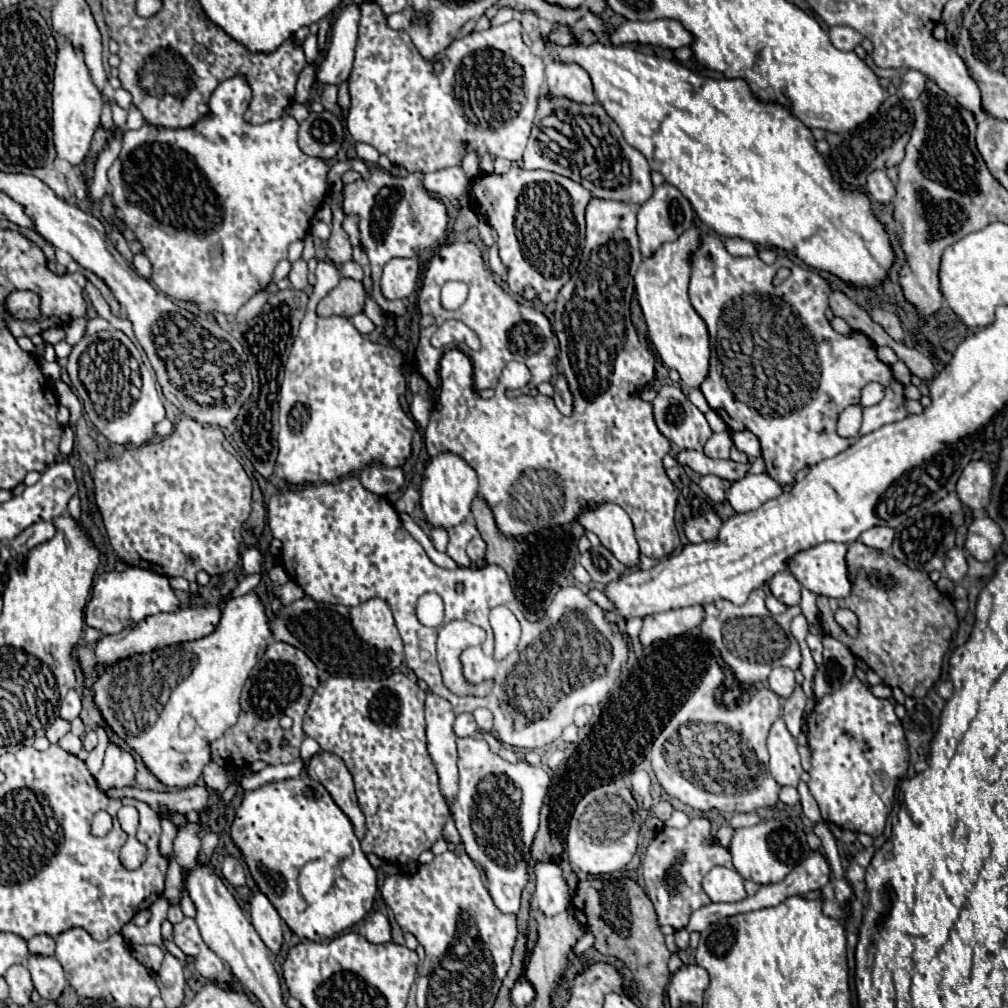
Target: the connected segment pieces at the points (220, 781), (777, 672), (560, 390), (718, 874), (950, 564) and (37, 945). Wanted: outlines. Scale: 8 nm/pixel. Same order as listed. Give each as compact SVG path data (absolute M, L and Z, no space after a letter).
M207 763L205 769L203 769L203 779L205 779L205 785L209 789L215 789L219 793L223 793L227 789L227 775L225 775L225 769L219 767L217 763Z
M775 667L775 669L771 671L771 675L769 675L767 685L769 685L769 689L775 691L779 697L787 699L787 697L791 697L791 693L795 691L797 681L795 681L795 675L793 675L791 669L787 669L787 667Z
M557 373L555 381L553 381L553 387L555 387L555 393L553 393L553 401L557 405L557 409L563 413L563 415L571 415L571 405L573 405L573 399L571 399L571 391L567 387L567 381L561 373Z
M715 867L703 877L703 891L713 903L735 903L747 897L743 877L735 869Z
M955 547L955 549L951 549L951 551L947 553L945 571L947 571L947 575L949 575L949 579L951 579L953 583L959 583L959 581L965 577L965 573L967 573L967 559L965 559L963 549Z
M35 935L35 937L31 937L31 941L27 941L27 945L29 945L31 953L39 953L39 955L55 953L55 939L47 937L47 935Z

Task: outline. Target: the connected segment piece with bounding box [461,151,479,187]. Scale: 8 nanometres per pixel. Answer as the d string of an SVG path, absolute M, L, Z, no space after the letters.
M475 151L467 153L461 165L463 165L463 171L465 171L467 179L469 179L469 183L467 183L467 187L469 187L469 185L471 185L471 179L477 177L477 173L479 173L479 155L477 155Z

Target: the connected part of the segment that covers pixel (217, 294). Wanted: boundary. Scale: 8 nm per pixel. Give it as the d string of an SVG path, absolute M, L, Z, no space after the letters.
M243 75L229 77L215 87L215 91L209 97L209 113L205 117L201 117L193 127L187 127L187 129L163 129L163 127L159 127L157 129L157 127L145 123L137 131L127 131L123 137L121 153L107 171L109 183L113 187L113 193L111 193L113 203L119 209L123 223L135 233L135 237L143 245L143 253L149 257L149 261L153 265L153 275L151 275L153 283L175 301L193 301L203 313L211 313L211 311L219 311L225 315L237 313L239 307L243 307L255 293L263 291L269 285L269 281L273 279L275 265L287 257L287 247L293 241L299 241L307 235L309 225L311 225L311 217L315 215L323 197L329 191L329 183L327 183L329 165L325 165L317 157L305 155L297 145L299 123L291 115L283 115L277 121L267 121L263 125L251 125L243 119L243 113L247 111L249 101L251 101L251 87L247 85L247 79Z

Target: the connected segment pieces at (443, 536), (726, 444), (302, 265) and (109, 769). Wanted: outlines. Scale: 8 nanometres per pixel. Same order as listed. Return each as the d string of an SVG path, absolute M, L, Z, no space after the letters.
M431 527L431 541L433 541L433 545L435 545L437 551L445 551L447 541L449 541L449 535L447 535L445 529L435 529L435 527Z
M727 431L721 433L713 433L711 439L705 445L705 455L711 459L729 459L731 453L731 437Z
M297 259L291 267L291 273L289 273L289 279L291 279L293 287L295 289L305 289L307 287L307 275L309 275L307 263L303 259Z
M109 743L105 751L105 761L101 771L95 775L97 785L103 791L109 791L111 787L127 787L135 781L135 759L129 751L121 749L115 743Z

